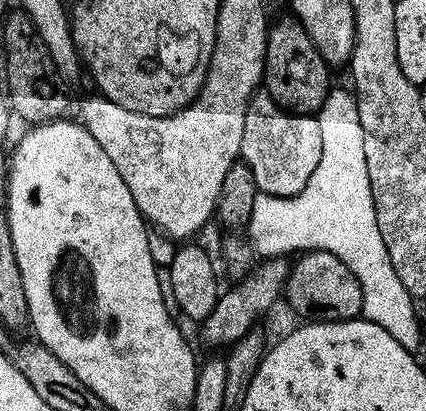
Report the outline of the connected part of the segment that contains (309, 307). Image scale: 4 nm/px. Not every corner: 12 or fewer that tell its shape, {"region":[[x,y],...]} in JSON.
{"region":[[335,252],[292,261],[283,296],[309,322],[355,320],[363,290]]}

